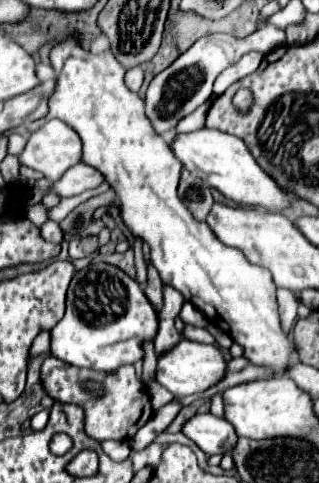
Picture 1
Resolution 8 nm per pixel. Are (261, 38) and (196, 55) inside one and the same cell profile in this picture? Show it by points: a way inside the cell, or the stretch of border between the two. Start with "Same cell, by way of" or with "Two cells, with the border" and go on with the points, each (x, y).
Same cell, by way of (222, 44)

